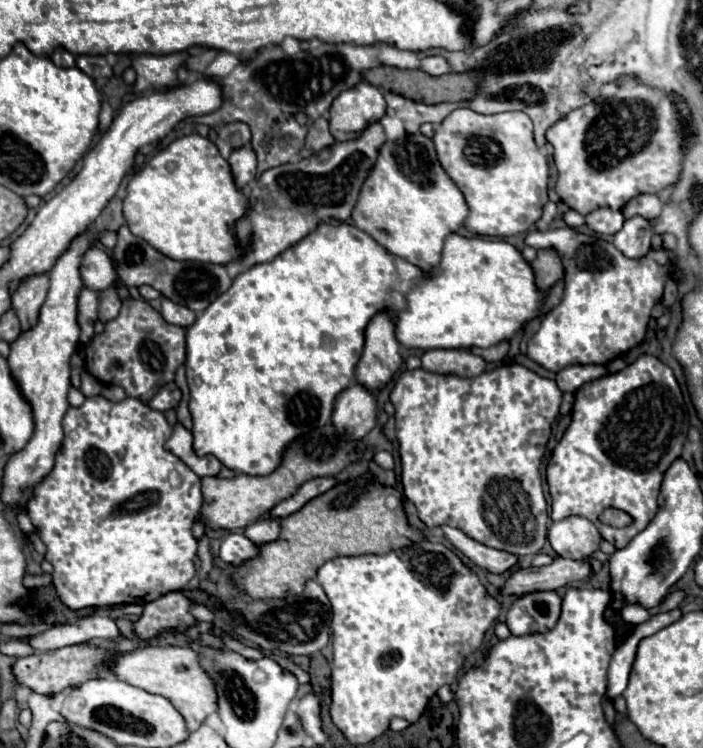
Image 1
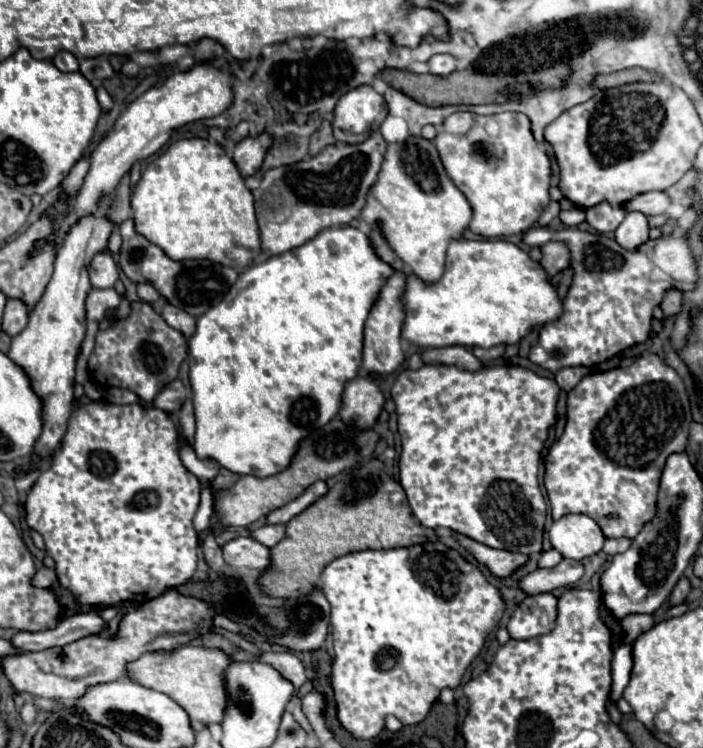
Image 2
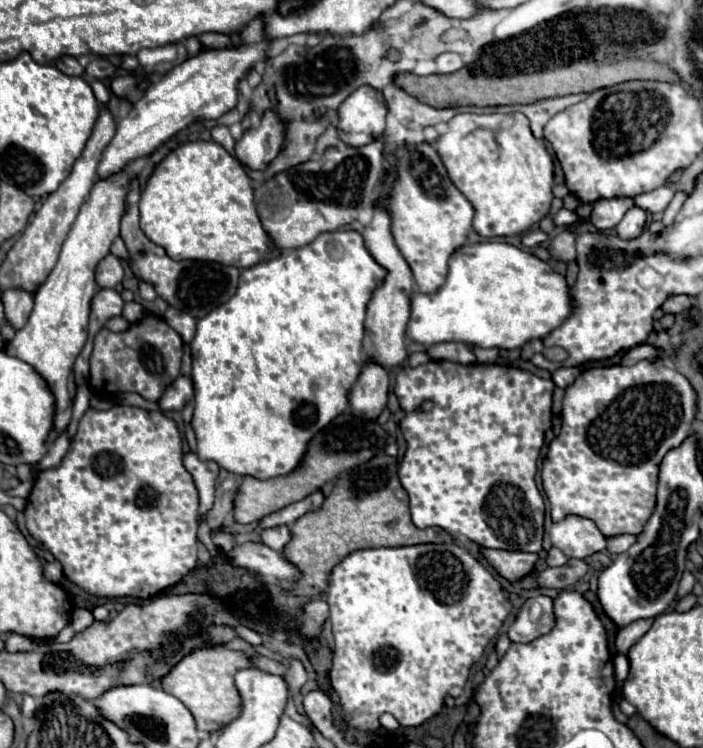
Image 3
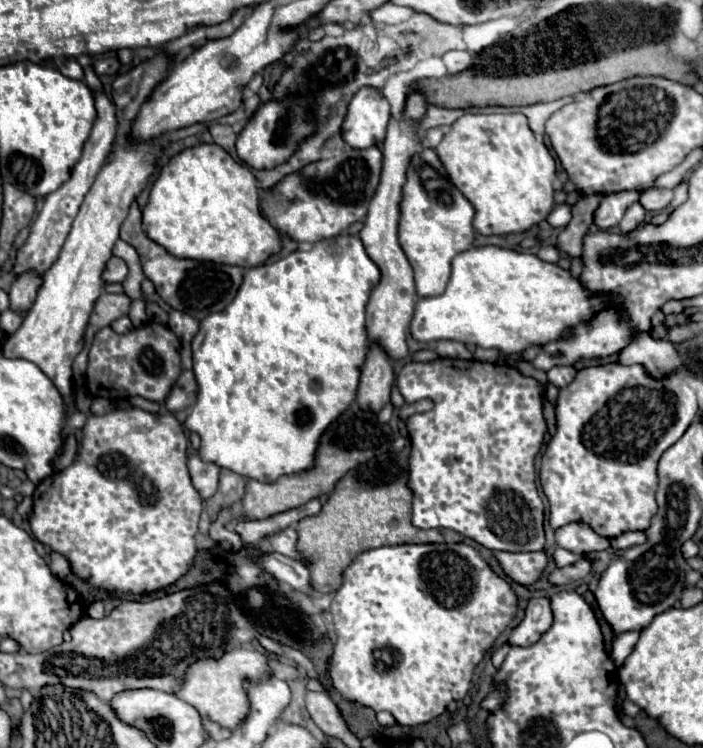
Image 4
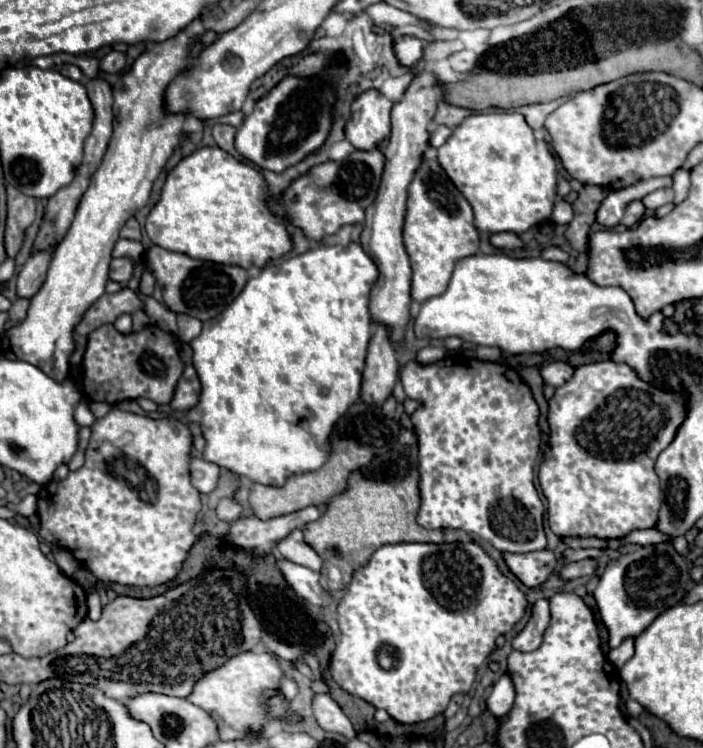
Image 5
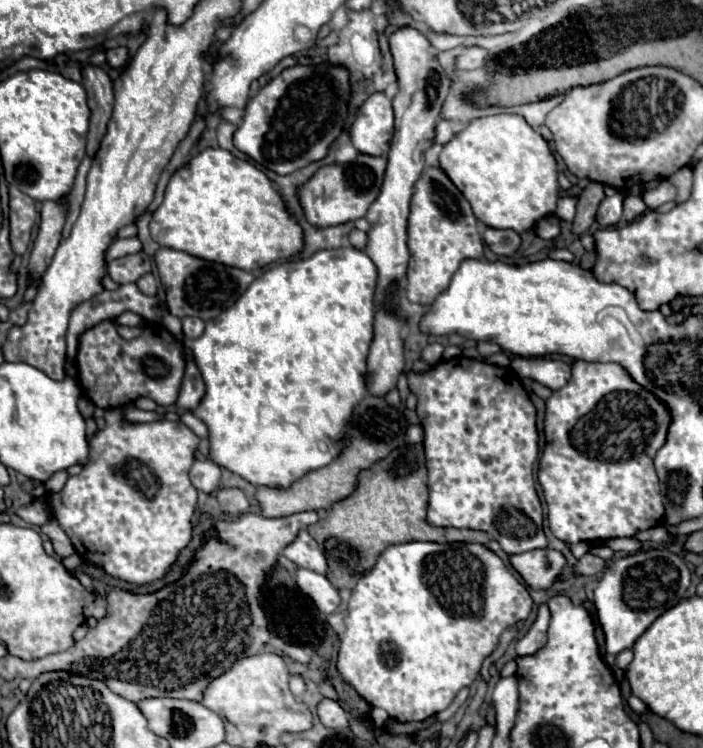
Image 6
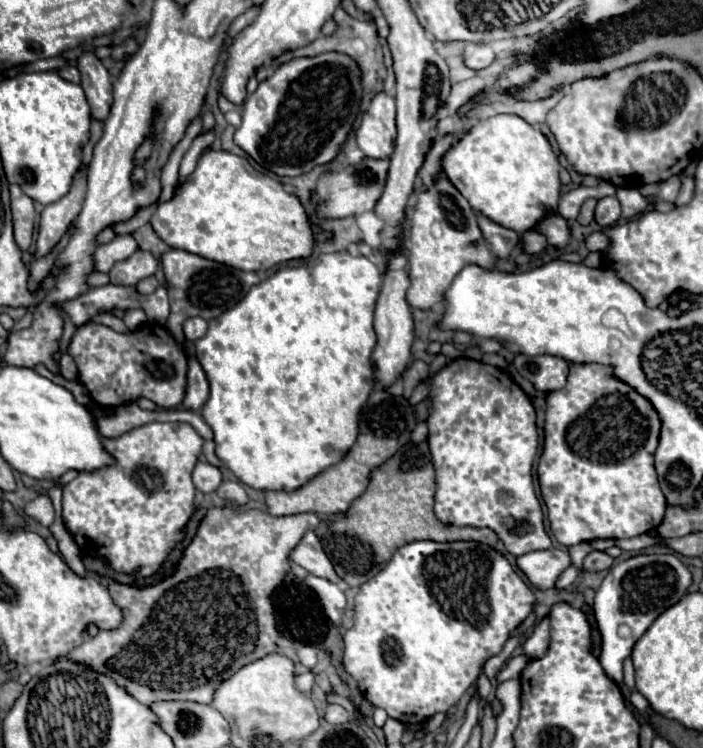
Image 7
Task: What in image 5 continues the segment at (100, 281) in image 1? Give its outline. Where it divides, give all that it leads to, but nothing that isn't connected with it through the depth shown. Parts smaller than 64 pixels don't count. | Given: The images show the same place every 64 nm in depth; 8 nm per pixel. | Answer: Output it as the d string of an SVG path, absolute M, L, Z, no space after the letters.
M112 258L110 262L110 280L126 284L134 276L136 262L132 258Z

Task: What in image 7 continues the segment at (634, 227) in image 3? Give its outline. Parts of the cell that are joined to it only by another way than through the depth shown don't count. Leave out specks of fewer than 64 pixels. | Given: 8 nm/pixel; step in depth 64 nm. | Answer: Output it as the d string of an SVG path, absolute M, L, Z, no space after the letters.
M618 188L616 192L620 206L622 206L622 216L624 218L634 218L638 214L642 214L648 208L648 200L636 190L636 188Z

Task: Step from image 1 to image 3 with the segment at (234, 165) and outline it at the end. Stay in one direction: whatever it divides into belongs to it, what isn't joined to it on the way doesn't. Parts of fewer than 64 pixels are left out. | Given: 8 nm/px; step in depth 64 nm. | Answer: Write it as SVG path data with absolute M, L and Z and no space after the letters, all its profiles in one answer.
M266 110L256 128L248 128L236 142L236 158L252 168L266 170L282 152L286 140L286 122L274 110Z

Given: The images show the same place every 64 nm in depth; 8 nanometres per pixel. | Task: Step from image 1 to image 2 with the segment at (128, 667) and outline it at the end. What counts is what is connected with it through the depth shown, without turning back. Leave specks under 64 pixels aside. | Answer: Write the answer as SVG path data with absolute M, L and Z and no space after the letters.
M184 646L170 654L148 652L140 656L136 662L128 664L128 674L138 684L164 692L174 702L178 702L188 712L192 728L200 732L202 728L224 720L228 700L226 700L226 680L222 680L222 672L226 672L226 664L230 664L230 660L232 656L222 650L212 650L204 646Z

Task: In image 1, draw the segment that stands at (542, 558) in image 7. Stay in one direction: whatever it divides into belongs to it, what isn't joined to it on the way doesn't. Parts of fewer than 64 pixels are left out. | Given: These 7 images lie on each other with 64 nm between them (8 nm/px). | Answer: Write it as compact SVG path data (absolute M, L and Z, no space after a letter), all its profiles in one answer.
M444 526L444 534L476 566L480 566L480 568L484 568L484 570L488 570L492 574L504 574L506 570L510 570L518 562L518 558L514 554L504 552L504 550L496 550L496 548L490 548L490 546L484 546L484 544L472 540L472 538L468 538L458 528Z

